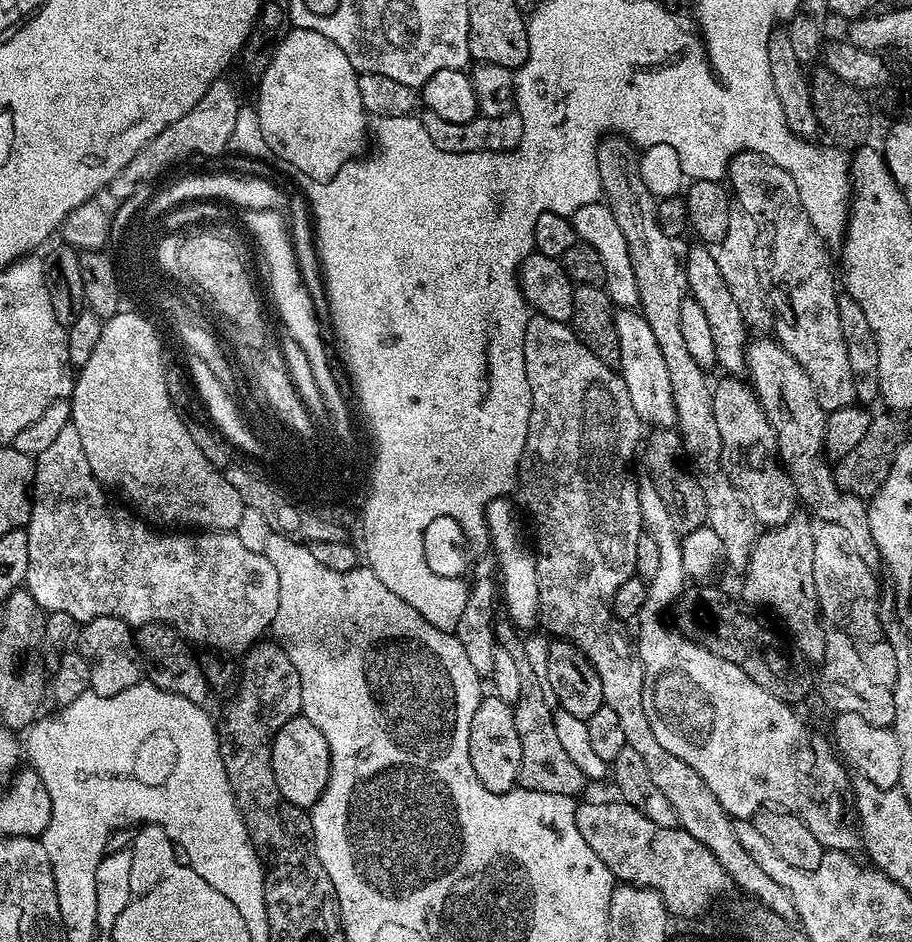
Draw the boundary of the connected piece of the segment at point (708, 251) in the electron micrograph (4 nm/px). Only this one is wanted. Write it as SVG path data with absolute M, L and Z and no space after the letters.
M696 242L693 245L688 252L688 260L686 256L682 264L687 291L691 299L696 300L698 306L702 306L708 319L710 335L714 337L716 364L724 367L729 377L743 377L748 371L747 351L750 343L750 329L742 318L742 310L738 302L734 302L734 294L730 294L730 286L726 286L726 278L722 278L722 270L718 270L715 251L703 242Z

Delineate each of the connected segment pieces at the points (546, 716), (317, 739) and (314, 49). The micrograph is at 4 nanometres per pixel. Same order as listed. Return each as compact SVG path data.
M535 663L528 667L528 672L523 672L521 675L521 693L518 694L516 702L512 704L512 713L514 714L514 726L518 730L518 738L522 742L519 787L529 788L532 791L529 793L532 794L545 792L573 798L579 797L579 792L586 787L586 781L582 770L574 766L570 754L562 750L562 741L558 739L552 721L554 708Z
M303 714L295 716L277 730L272 740L272 769L274 782L278 782L278 790L282 790L286 802L305 810L318 802L330 778L330 746L310 718Z
M305 28L287 31L270 57L269 68L258 81L260 97L254 101L262 138L266 138L266 146L270 146L277 161L280 159L293 164L293 169L306 174L311 180L324 180L324 168L328 168L329 173L337 172L347 160L355 160L363 153L360 151L364 148L364 140L360 136L370 132L370 120L362 106L362 94L358 94L358 73L352 67L350 58L346 58L346 54L342 54L330 38Z

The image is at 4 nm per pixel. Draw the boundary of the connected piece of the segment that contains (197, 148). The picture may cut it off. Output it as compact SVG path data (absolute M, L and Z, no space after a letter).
M228 78L215 80L202 94L202 98L178 122L162 130L126 164L122 171L111 180L108 192L116 202L123 202L138 194L138 190L146 183L152 181L172 164L196 153L204 156L214 156L228 148L230 135L234 132L234 122L238 119L238 110L242 107L242 100L236 97L232 84Z

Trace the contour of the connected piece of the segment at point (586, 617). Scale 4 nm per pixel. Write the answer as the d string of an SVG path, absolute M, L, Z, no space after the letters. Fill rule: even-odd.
M532 314L528 317L528 325L526 326L526 338L524 339L524 357L526 358L526 378L530 382L530 398L532 399L532 413L530 414L530 422L528 423L528 437L526 438L526 472L528 468L528 481L524 484L524 508L528 512L532 512L532 524L536 527L536 544L534 543L534 555L536 557L536 569L538 570L538 590L540 591L540 624L543 627L548 627L553 632L553 637L563 638L572 644L573 647L580 653L583 653L585 659L594 666L594 670L598 672L598 679L602 682L602 694L604 695L604 703L610 706L610 710L615 710L618 713L618 718L622 725L622 730L626 734L626 745L633 748L636 753L643 759L646 765L647 772L650 773L650 778L654 782L654 786L658 786L658 790L662 790L662 794L666 794L666 798L670 802L670 806L674 806L674 814L678 814L678 825L684 831L690 833L694 838L698 838L698 842L702 842L702 846L706 846L706 850L710 850L710 854L714 854L714 858L718 858L718 862L722 866L722 870L726 870L729 881L733 885L736 884L745 892L746 895L752 896L759 903L763 904L769 912L778 914L782 918L790 921L797 919L796 907L790 898L790 894L782 886L778 886L778 882L774 882L774 878L770 878L770 874L766 874L766 870L762 870L762 866L758 866L758 862L754 862L754 858L750 858L750 854L746 850L746 846L742 846L742 842L738 840L736 826L733 817L728 815L728 811L718 802L718 798L714 798L714 794L710 790L710 786L706 786L706 782L702 782L702 778L694 770L694 766L686 766L686 762L682 762L682 758L674 758L674 754L670 754L670 750L666 750L658 743L658 738L654 738L654 730L650 730L650 722L646 718L646 710L642 702L644 692L644 674L643 665L636 655L633 645L624 637L621 621L617 620L612 610L612 599L618 590L618 586L622 586L622 582L626 582L631 576L636 575L636 559L638 558L638 538L642 534L644 527L642 514L639 512L639 488L638 476L632 473L632 455L638 452L638 445L642 440L642 425L638 414L634 414L634 406L630 403L630 394L626 390L626 382L620 377L617 369L606 366L606 362L602 362L600 358L593 354L584 343L580 341L580 337L572 331L568 324L562 322L554 322L554 318L546 318L539 314Z

